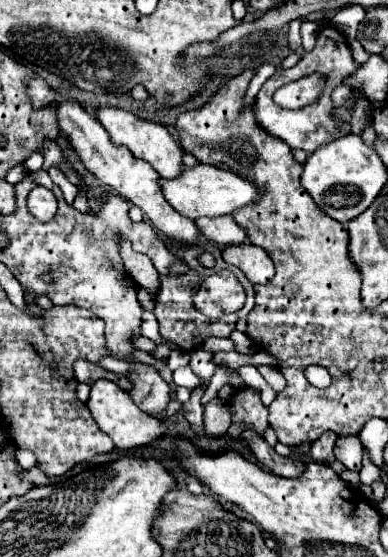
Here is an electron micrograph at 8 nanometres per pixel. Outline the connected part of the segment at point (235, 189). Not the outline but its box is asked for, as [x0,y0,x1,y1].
[160,164,262,218]

